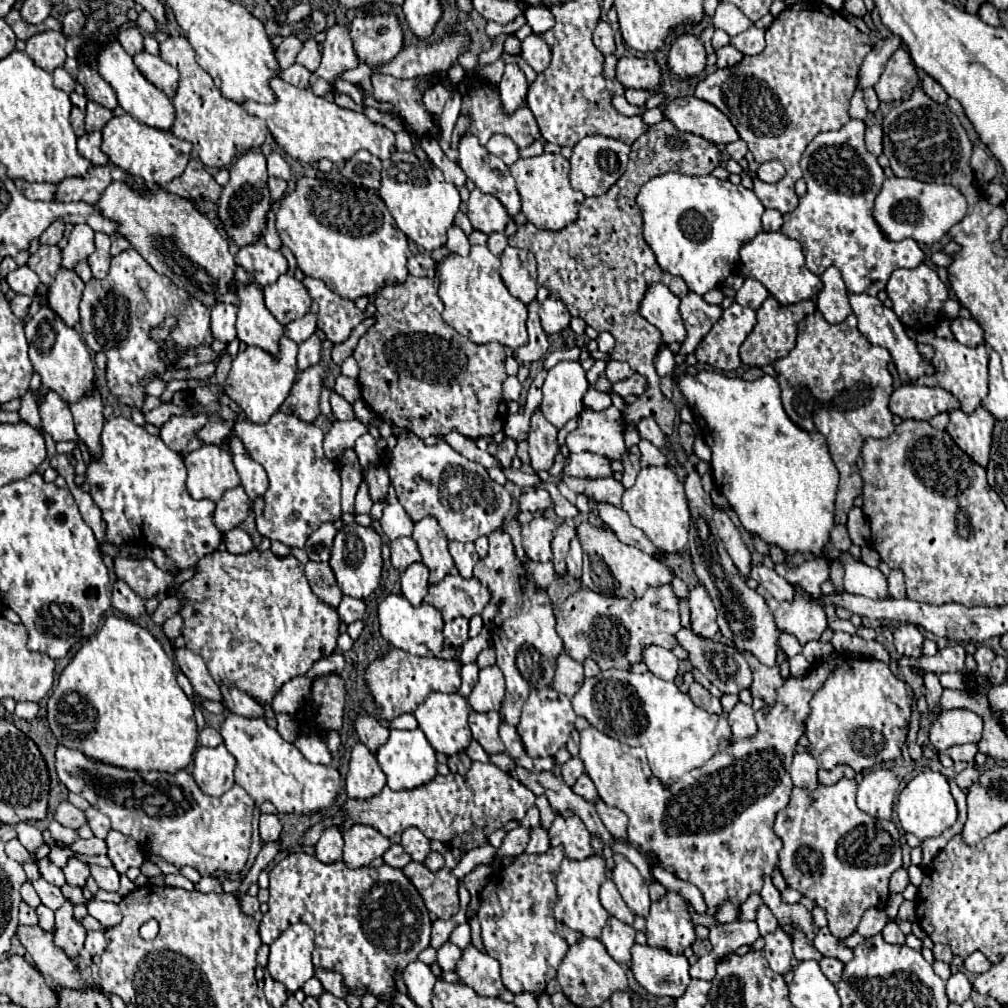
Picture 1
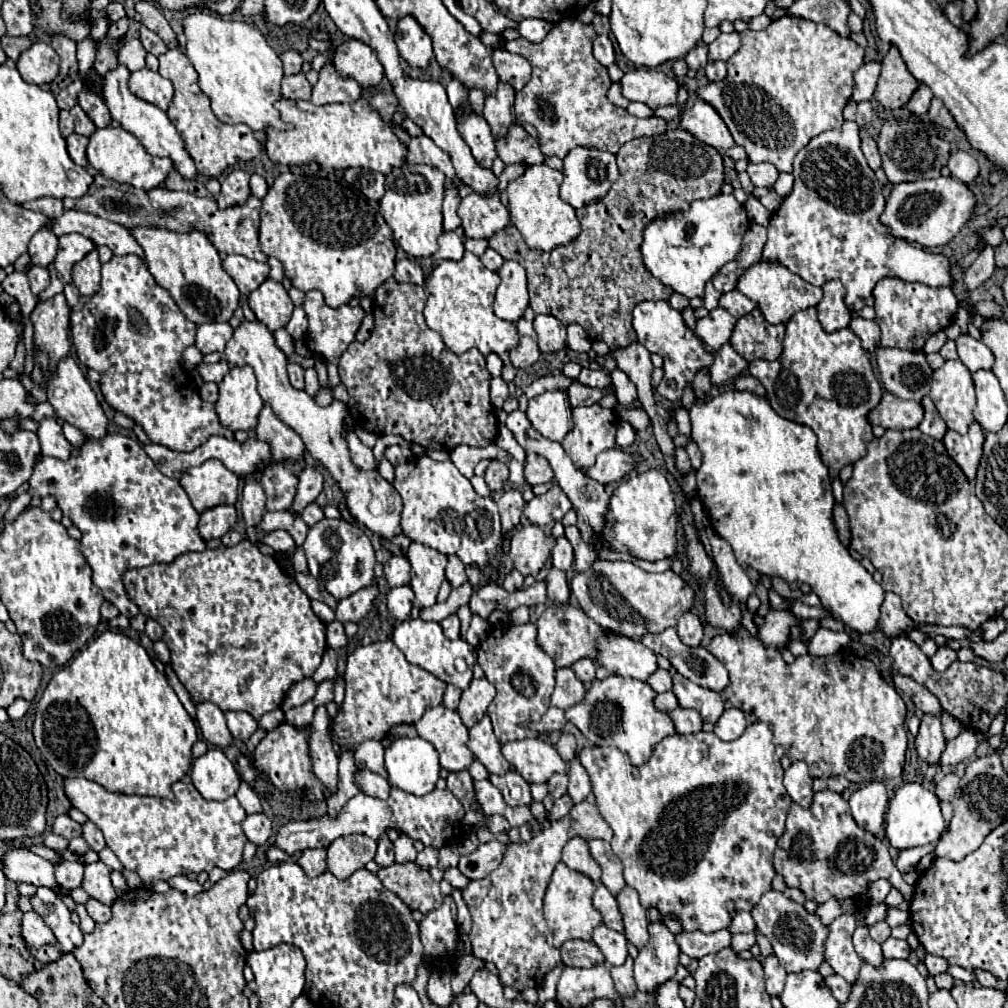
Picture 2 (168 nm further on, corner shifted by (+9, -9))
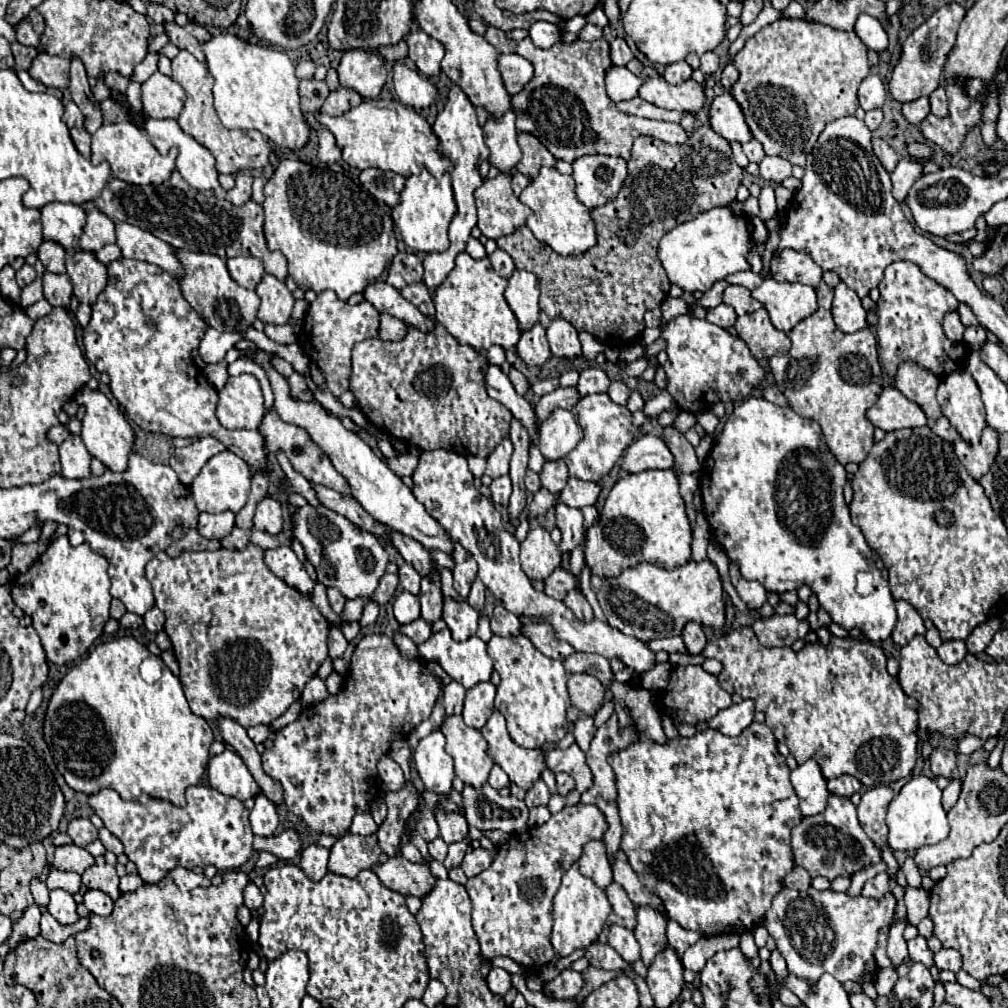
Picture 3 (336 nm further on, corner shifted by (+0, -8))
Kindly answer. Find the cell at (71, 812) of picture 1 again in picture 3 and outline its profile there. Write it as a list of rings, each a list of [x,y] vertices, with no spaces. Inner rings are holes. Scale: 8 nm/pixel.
[[[74,818],[68,826],[68,836],[74,840],[76,846],[84,848],[86,844],[90,844],[98,838],[98,830],[90,822],[90,818]]]

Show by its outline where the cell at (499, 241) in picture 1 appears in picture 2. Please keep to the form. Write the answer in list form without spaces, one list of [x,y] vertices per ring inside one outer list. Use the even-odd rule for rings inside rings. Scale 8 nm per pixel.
[[[487,249],[487,251],[483,253],[481,261],[483,261],[483,265],[485,265],[487,269],[497,271],[497,269],[501,267],[501,263],[503,263],[503,257],[501,257],[501,255],[499,255],[495,249]]]

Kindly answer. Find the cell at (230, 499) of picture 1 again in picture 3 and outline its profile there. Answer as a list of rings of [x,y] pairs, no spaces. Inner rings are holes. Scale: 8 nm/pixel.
[[[200,512],[198,516],[198,526],[196,530],[200,532],[200,536],[204,538],[216,538],[222,540],[226,538],[234,528],[234,514],[232,512],[222,512],[222,514],[208,514],[208,512]]]

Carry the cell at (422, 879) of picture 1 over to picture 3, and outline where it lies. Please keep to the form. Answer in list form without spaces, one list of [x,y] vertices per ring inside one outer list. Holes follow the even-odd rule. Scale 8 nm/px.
[[[394,856],[386,862],[378,862],[374,866],[374,874],[388,890],[418,898],[422,898],[422,894],[426,894],[434,882],[428,864],[414,864],[408,862],[404,856]]]

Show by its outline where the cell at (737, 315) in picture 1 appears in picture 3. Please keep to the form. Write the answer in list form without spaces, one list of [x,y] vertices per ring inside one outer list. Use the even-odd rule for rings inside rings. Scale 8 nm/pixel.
[[[718,304],[716,308],[708,310],[706,320],[712,322],[712,324],[716,324],[716,326],[722,326],[722,328],[728,330],[728,328],[732,328],[734,322],[736,322],[736,312],[734,312],[732,306],[728,306],[728,304]]]

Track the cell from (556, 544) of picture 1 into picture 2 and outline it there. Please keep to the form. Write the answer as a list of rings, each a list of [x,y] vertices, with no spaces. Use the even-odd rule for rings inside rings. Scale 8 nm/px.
[[[549,569],[549,575],[545,579],[547,585],[547,599],[555,605],[565,605],[569,601],[569,583],[565,579],[565,573],[559,569]]]

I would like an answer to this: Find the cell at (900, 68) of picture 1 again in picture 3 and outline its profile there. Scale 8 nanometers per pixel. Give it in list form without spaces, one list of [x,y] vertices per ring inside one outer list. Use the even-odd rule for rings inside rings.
[[[952,2],[946,4],[942,8],[938,8],[922,26],[918,26],[904,42],[902,48],[902,56],[900,62],[896,64],[892,78],[890,78],[890,94],[898,100],[898,102],[912,102],[918,100],[922,96],[932,94],[938,86],[940,86],[940,78],[942,78],[942,66],[946,62],[948,52],[954,46],[956,40],[956,30],[964,18],[966,10]]]

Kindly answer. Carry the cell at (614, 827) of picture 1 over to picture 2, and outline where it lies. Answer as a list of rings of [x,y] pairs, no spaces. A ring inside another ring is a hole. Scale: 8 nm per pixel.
[[[591,801],[577,803],[563,819],[551,823],[551,827],[543,829],[529,843],[509,843],[503,863],[485,879],[469,881],[463,889],[463,901],[473,919],[473,929],[469,933],[473,955],[495,963],[503,987],[513,987],[515,991],[525,991],[529,987],[539,989],[545,975],[561,963],[559,949],[551,947],[545,939],[547,923],[543,917],[543,897],[551,873],[561,861],[561,847],[575,835],[611,841],[613,831]]]

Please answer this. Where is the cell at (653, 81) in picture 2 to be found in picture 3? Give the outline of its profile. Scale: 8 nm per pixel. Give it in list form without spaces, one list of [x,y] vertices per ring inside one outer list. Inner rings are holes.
[[[662,76],[648,78],[640,88],[640,98],[666,110],[680,110],[692,114],[702,110],[706,102],[704,88],[698,82],[686,80],[678,86],[668,86],[668,82],[664,82]]]

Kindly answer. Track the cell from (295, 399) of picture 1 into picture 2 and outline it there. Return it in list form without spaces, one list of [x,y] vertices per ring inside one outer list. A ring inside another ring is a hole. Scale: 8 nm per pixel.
[[[269,405],[263,407],[255,433],[259,439],[271,443],[275,461],[297,461],[303,457],[303,439],[289,425],[285,425]]]

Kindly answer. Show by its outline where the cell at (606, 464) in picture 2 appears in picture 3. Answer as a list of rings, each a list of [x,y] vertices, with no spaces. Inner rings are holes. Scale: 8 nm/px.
[[[644,434],[624,452],[624,470],[636,474],[648,468],[674,468],[674,456],[662,438]]]

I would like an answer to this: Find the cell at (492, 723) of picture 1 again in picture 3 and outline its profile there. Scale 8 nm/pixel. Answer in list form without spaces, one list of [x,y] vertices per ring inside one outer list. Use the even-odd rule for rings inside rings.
[[[494,710],[486,726],[480,730],[488,742],[488,752],[492,760],[508,774],[508,778],[522,790],[530,790],[544,770],[544,754],[556,747],[555,743],[546,743],[542,748],[528,750],[518,746],[508,730],[504,716]]]

